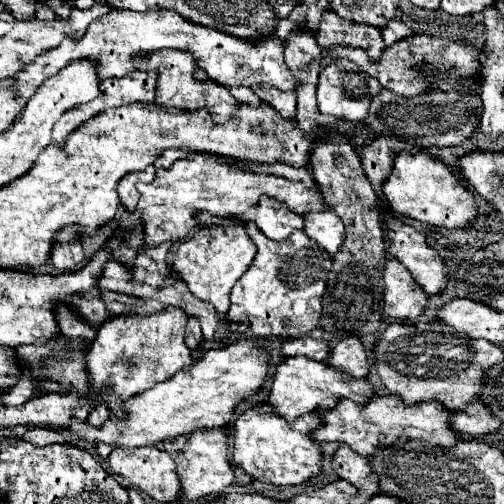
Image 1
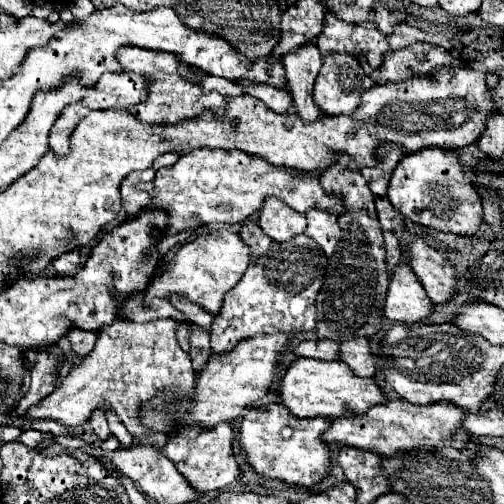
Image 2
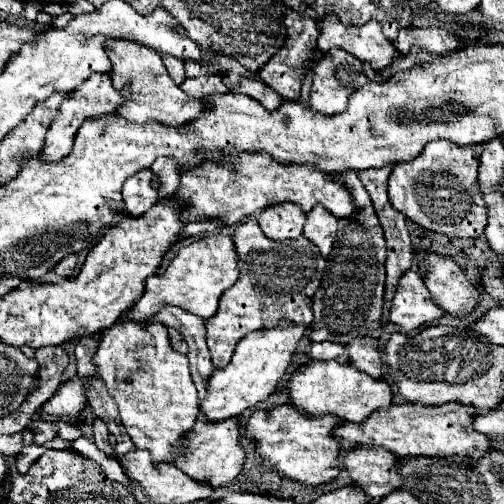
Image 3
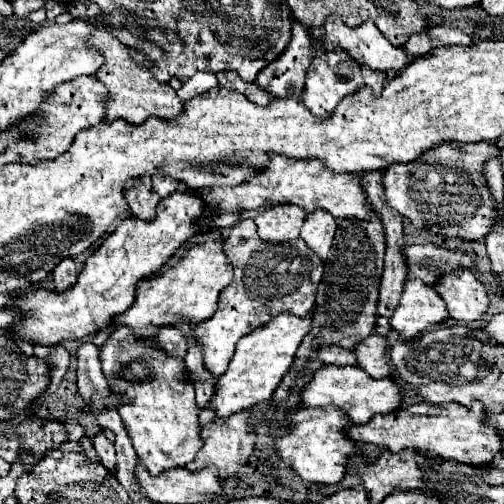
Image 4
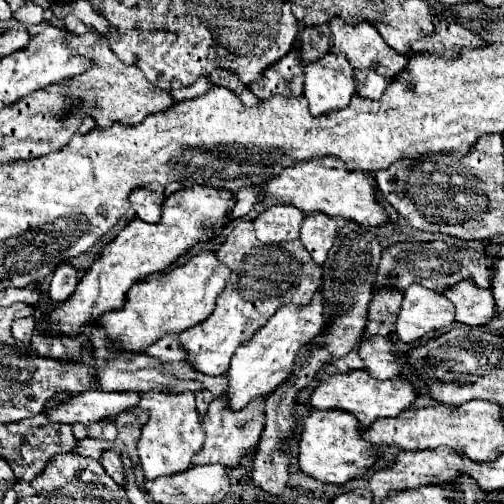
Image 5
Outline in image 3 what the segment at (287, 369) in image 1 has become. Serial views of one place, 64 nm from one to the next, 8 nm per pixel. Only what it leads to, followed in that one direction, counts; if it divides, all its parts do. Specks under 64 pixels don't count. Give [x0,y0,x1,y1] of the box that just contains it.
[288,360,392,422]

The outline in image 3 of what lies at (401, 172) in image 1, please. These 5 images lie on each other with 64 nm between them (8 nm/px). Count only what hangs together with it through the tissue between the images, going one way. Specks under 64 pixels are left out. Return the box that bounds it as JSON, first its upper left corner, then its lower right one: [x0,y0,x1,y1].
[390,140,488,238]

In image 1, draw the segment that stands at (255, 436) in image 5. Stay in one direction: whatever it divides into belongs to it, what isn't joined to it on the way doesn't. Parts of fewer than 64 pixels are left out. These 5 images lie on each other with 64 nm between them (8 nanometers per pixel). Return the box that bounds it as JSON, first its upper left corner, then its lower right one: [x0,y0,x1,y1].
[178,428,234,502]

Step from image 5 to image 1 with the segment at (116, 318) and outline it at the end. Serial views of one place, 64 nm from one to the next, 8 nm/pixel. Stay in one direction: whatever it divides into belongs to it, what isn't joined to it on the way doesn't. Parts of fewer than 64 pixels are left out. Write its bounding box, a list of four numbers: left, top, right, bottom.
[168,224,256,314]

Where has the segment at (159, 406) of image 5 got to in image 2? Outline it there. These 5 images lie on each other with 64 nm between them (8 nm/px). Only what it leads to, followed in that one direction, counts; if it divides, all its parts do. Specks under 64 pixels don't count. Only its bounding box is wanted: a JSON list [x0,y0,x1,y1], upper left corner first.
[28,318,194,452]

